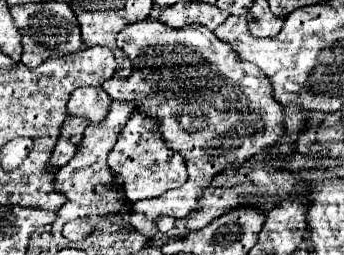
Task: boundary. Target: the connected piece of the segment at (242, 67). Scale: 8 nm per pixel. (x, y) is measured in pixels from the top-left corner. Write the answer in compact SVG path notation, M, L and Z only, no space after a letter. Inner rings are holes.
M145 18L127 24L117 34L117 46L133 62L133 74L127 80L113 80L113 88L111 80L103 82L103 90L115 100L135 100L141 110L159 118L159 130L167 146L185 160L203 158L201 168L191 172L181 188L133 204L131 226L145 238L153 238L157 234L155 218L187 218L215 172L229 164L241 164L263 148L281 142L285 136L285 108L275 100L271 80L255 64L239 58L231 44L219 40L205 26L171 28ZM207 162L209 176L205 174Z

